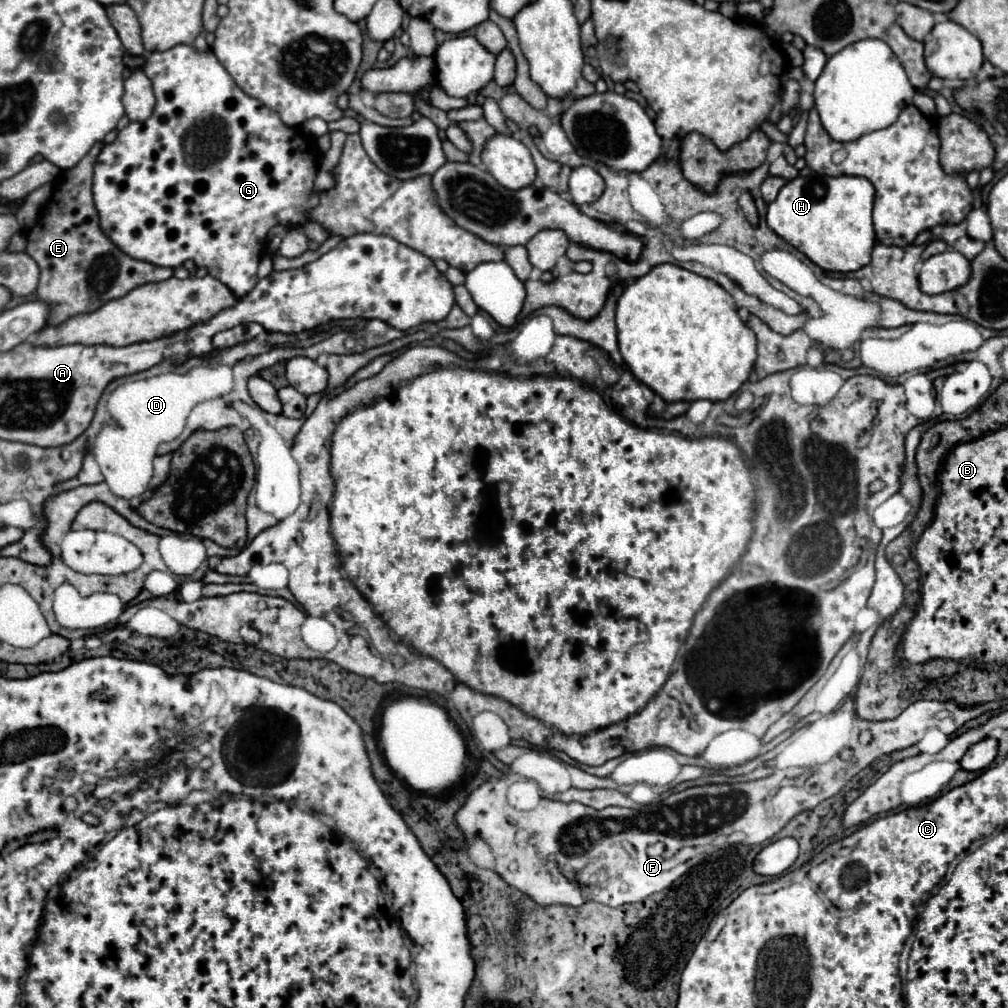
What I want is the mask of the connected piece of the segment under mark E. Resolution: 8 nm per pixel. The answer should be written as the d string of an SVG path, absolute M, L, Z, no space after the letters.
M94 144L90 148L90 152L72 168L72 170L64 170L56 182L54 182L54 194L52 200L46 204L46 208L42 210L38 222L26 230L26 254L30 254L36 264L40 266L40 284L38 284L38 300L48 302L50 308L50 320L48 324L62 324L64 320L68 320L70 316L76 316L78 312L88 312L88 310L96 310L102 304L110 302L112 298L122 298L126 296L132 288L148 284L148 282L160 282L166 280L174 274L172 268L162 268L144 260L134 260L128 254L124 254L100 228L100 220L98 220L98 210L94 208L94 198L92 198L92 176L94 176L94 162L100 154L104 144Z

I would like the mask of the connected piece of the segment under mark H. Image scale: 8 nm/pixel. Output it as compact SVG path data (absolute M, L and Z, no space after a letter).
M798 176L794 180L788 180L778 192L776 200L768 204L768 226L788 244L804 252L822 270L852 272L870 262L870 254L876 244L876 232L872 224L872 202L874 186L862 176Z

